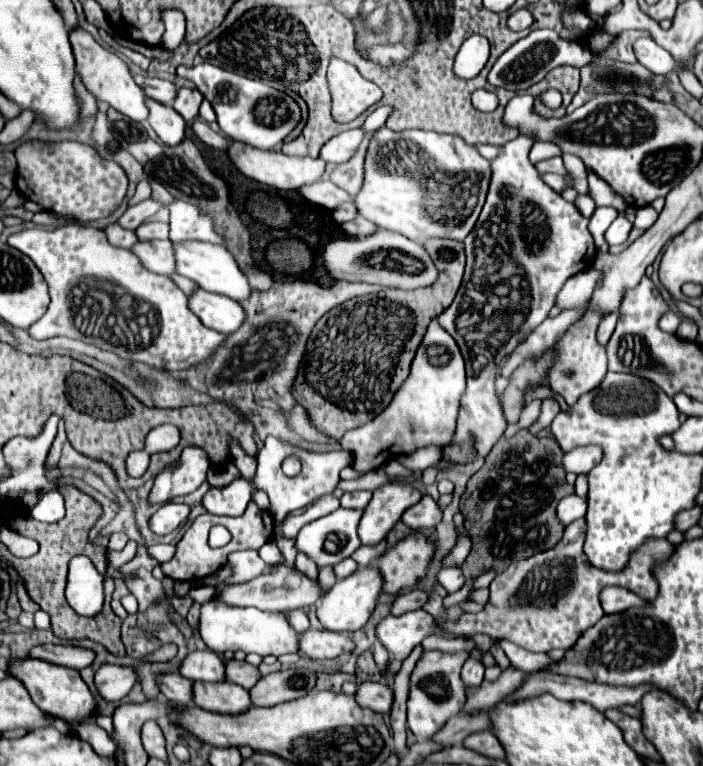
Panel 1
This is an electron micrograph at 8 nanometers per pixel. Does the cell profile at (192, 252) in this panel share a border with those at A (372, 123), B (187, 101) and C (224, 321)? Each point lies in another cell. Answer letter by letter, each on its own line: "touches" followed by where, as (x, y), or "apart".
A: apart
B: apart
C: touches (219, 294)

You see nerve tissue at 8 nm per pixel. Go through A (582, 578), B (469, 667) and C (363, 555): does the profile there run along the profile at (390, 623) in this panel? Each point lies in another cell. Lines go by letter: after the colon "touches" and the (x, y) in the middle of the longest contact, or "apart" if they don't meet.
A: touches (443, 629)
B: apart
C: apart

